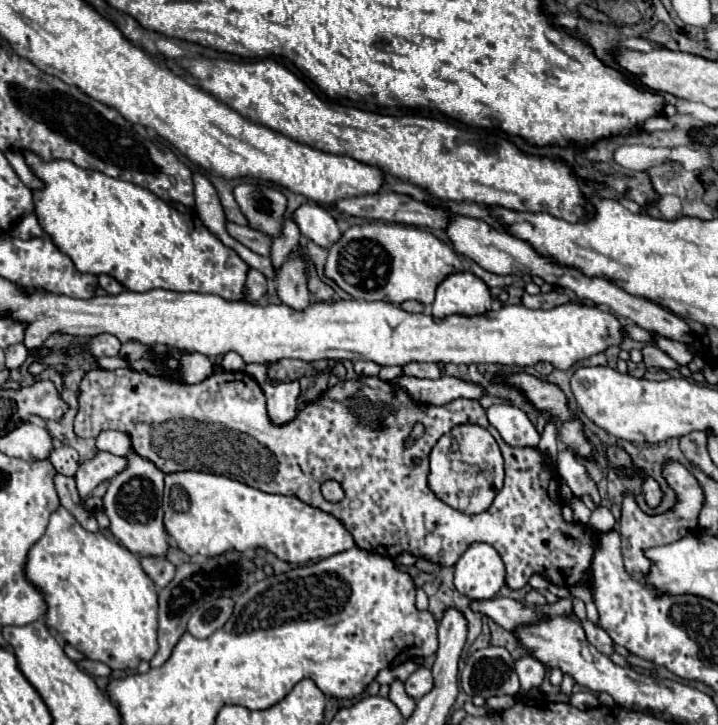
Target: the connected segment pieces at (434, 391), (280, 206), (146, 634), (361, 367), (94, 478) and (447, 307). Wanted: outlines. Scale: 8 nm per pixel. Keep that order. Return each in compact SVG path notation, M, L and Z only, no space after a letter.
M400 377L394 379L398 387L404 391L410 391L418 403L448 403L450 399L460 397L460 379L458 377L446 377L440 379L414 379L414 377Z
M240 183L232 193L252 229L264 231L270 237L280 237L286 213L286 197L282 191L266 185Z
M58 507L50 515L44 537L28 553L26 577L46 595L46 625L50 625L66 643L82 651L88 659L106 663L112 669L134 669L138 661L150 661L156 655L158 589L154 587L154 581L146 575L146 571L142 571L140 561L134 559L126 547L104 533L90 533L82 529L68 509Z
M356 361L354 363L354 371L358 375L378 375L380 365L378 363L372 363L372 361Z
M102 451L78 467L76 485L78 485L82 509L86 509L86 497L92 493L92 489L96 485L100 485L102 481L118 475L118 471L122 471L122 467L126 467L124 457L116 457L112 453L102 453Z
M470 271L448 275L438 291L436 301L432 305L434 317L448 317L448 315L486 315L492 309L492 297L488 287L482 279L472 275Z

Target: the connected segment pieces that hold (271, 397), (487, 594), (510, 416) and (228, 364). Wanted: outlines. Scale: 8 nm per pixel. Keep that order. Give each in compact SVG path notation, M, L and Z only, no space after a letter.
M264 381L260 387L268 399L270 419L274 419L274 423L288 423L296 415L300 383L298 381L278 381L272 385L270 381Z
M472 543L454 565L456 589L472 601L496 597L504 585L504 563L488 543Z
M510 403L492 405L488 409L488 421L510 447L536 447L540 441L540 435L526 413Z
M234 351L226 353L220 365L222 365L224 371L242 371L246 367L246 363L242 363L242 357L238 353L234 353Z

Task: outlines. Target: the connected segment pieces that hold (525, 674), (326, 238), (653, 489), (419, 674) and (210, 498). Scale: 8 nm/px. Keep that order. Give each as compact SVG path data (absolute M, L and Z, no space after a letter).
M520 657L516 661L516 673L520 677L520 695L526 697L526 693L542 685L546 677L546 667L536 657Z
M302 205L294 213L294 221L298 223L300 233L310 237L320 247L328 249L342 237L336 219L318 205Z
M654 479L644 481L644 493L646 493L646 501L648 501L650 507L656 507L660 503L662 491L660 491L660 487L658 487L658 483Z
M420 667L418 671L414 671L408 681L404 683L406 687L406 693L412 697L412 699L422 699L426 693L430 693L434 689L434 677L432 677L432 671L426 669L426 667Z
M182 471L166 475L166 489L164 489L164 525L170 537L178 543L178 549L192 555L216 557L226 551L248 551L248 549L266 549L282 561L288 563L306 563L312 559L324 559L334 553L346 551L354 547L354 539L348 529L342 525L340 519L334 515L312 507L298 497L290 495L272 495L248 487L240 481L214 475L214 473L200 473L200 471Z

